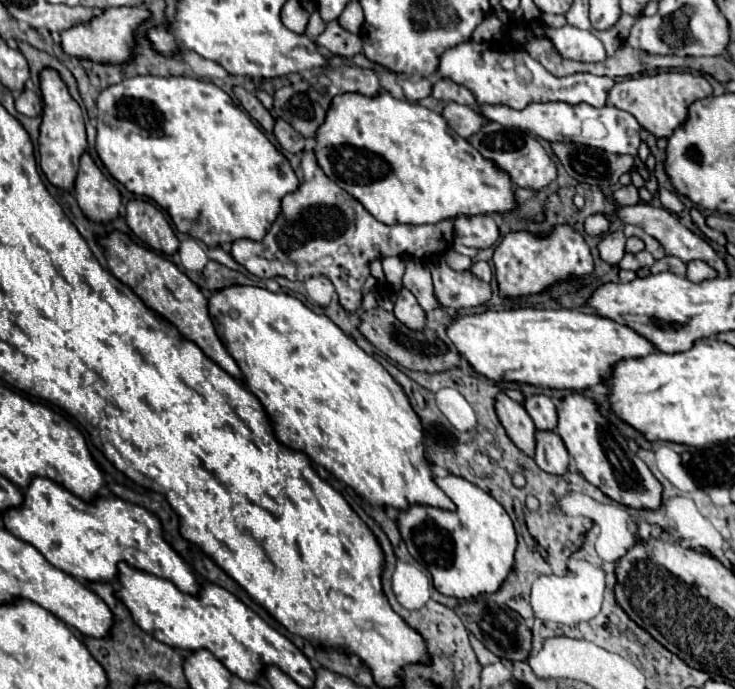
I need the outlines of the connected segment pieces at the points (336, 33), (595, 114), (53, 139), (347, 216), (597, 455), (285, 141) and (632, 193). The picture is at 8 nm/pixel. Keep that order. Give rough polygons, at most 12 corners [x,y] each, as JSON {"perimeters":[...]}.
{"perimeters":[[[335,20],[315,44],[341,58],[361,52],[361,38]],[[479,106],[505,128],[637,156],[639,122],[615,106]],[[41,72],[41,170],[73,192],[87,150],[81,108]],[[315,152],[263,240],[229,254],[257,278],[327,276],[361,304],[365,264],[437,260],[443,224],[375,220]],[[593,400],[559,404],[579,474],[617,504],[657,510],[663,484]],[[275,120],[275,138],[281,148],[299,154],[305,138],[285,120]],[[621,186],[612,193],[619,206],[639,204],[637,188]]]}

